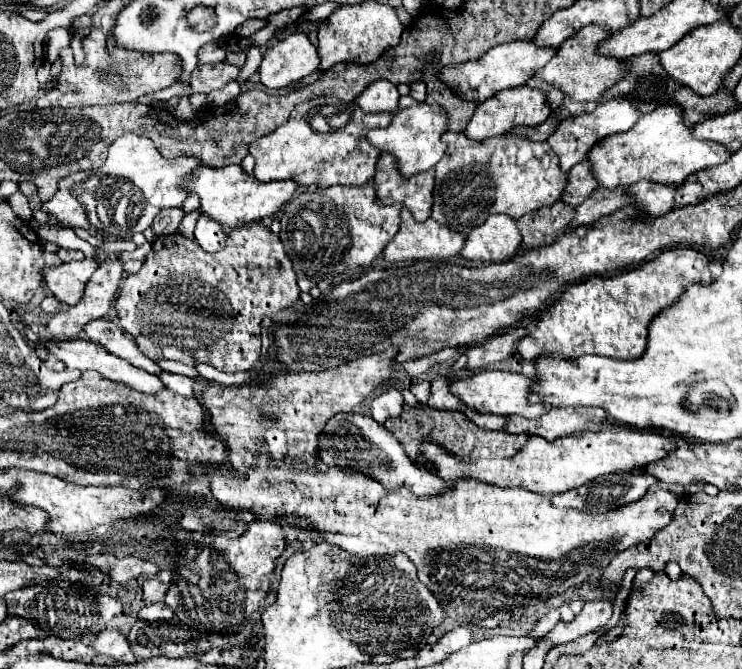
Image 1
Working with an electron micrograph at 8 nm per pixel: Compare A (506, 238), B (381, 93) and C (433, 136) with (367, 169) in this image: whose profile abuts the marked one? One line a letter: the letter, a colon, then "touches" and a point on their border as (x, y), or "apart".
A: apart
B: touches (370, 112)
C: touches (376, 128)

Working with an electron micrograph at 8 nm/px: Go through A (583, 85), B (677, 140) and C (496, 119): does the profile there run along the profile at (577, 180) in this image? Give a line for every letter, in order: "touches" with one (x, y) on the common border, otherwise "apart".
A: apart
B: touches (592, 174)
C: apart

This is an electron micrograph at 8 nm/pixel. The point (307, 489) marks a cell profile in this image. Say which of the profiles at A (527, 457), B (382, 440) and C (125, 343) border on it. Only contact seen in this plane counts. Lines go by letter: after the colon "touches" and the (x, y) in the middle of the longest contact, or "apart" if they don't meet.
A: touches (501, 486)
B: touches (381, 484)
C: apart

